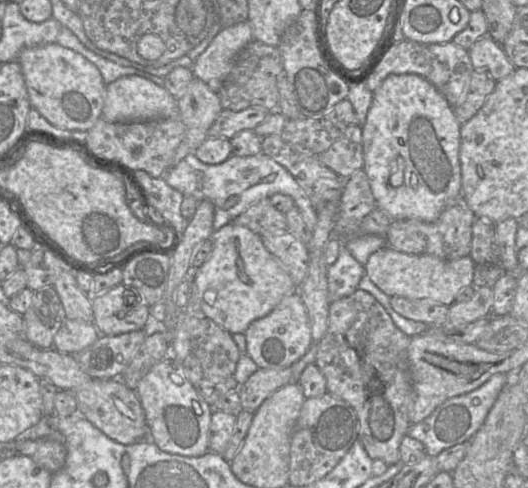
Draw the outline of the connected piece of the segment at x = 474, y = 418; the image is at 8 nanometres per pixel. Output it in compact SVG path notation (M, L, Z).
M493 374L477 389L446 400L429 417L419 423L410 424L407 435L421 441L426 448L427 455L434 458L444 449L471 440L484 423L508 380L509 374Z

